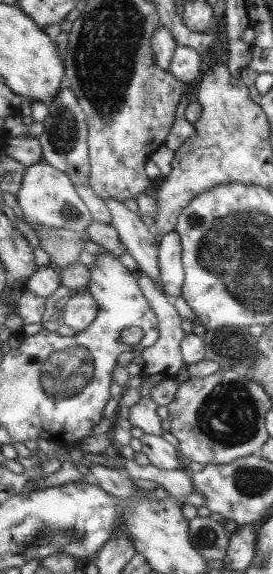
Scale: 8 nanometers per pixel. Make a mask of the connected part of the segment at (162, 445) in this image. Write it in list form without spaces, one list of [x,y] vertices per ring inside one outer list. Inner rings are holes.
[[[143,433],[139,437],[140,452],[146,455],[149,463],[160,470],[172,470],[178,465],[178,450],[160,435]]]

